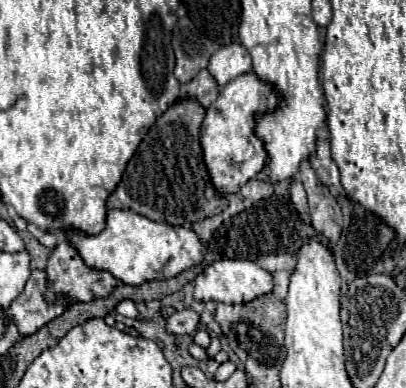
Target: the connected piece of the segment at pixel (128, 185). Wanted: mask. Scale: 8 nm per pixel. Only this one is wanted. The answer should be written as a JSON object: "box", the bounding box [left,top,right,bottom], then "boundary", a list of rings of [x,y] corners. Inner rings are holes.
{"box":[107,98,209,224],"boundary":[[[193,98],[177,100],[165,114],[157,118],[145,134],[137,152],[127,164],[123,180],[107,200],[107,208],[133,210],[153,222],[193,224],[207,218],[207,180],[209,172],[203,162],[199,128],[205,118],[205,108]],[[193,170],[193,180],[191,180]]]}

